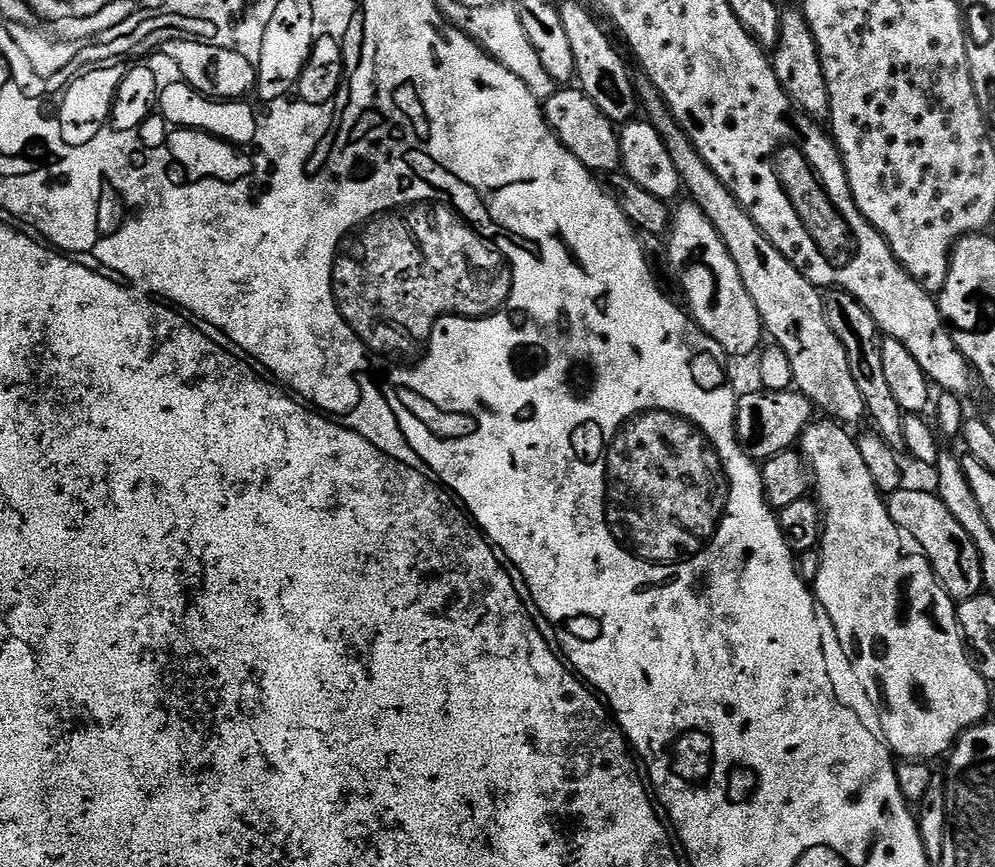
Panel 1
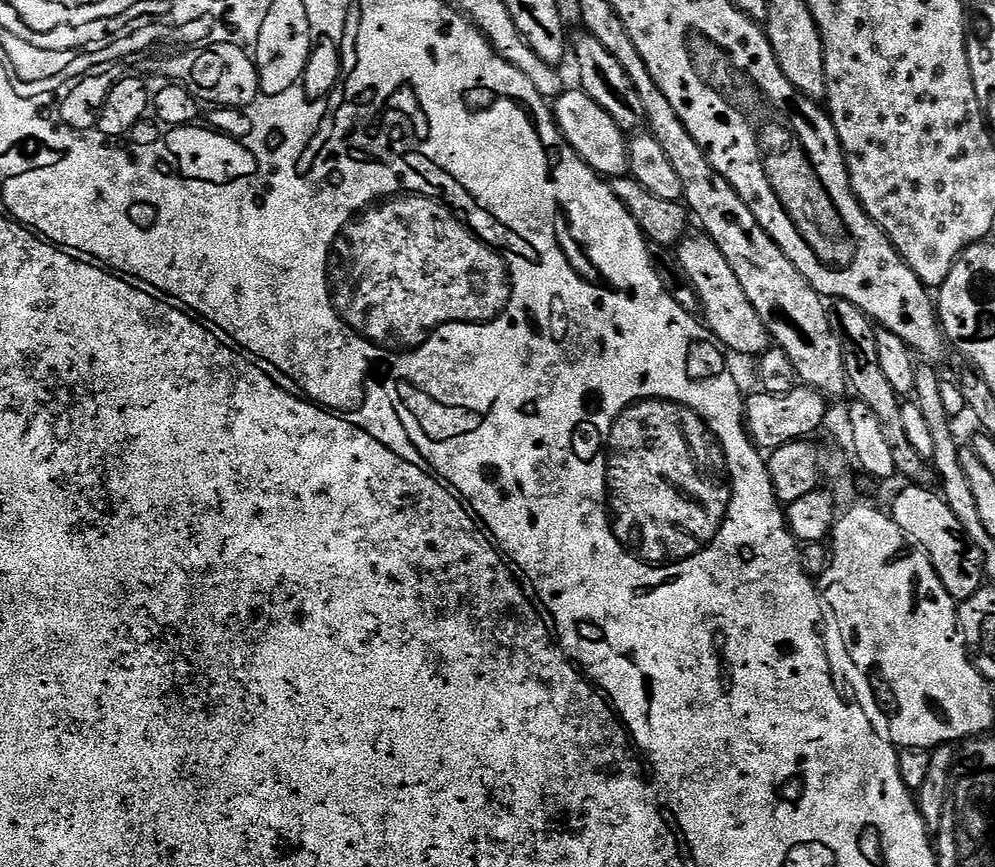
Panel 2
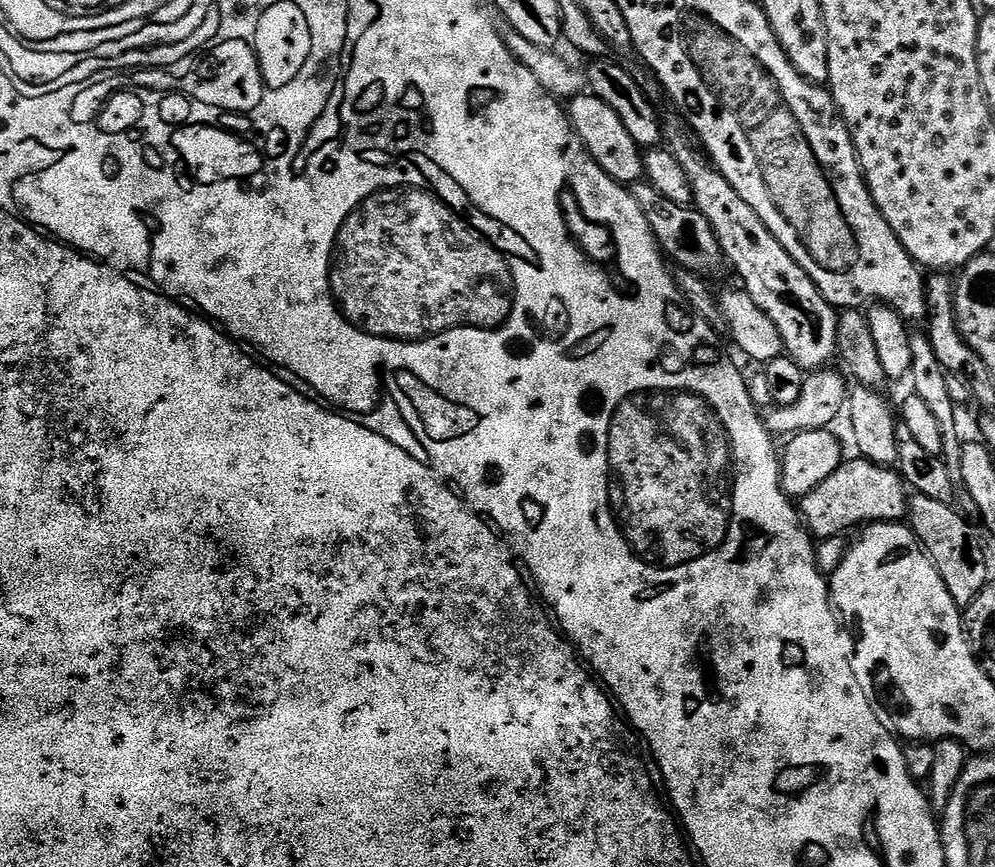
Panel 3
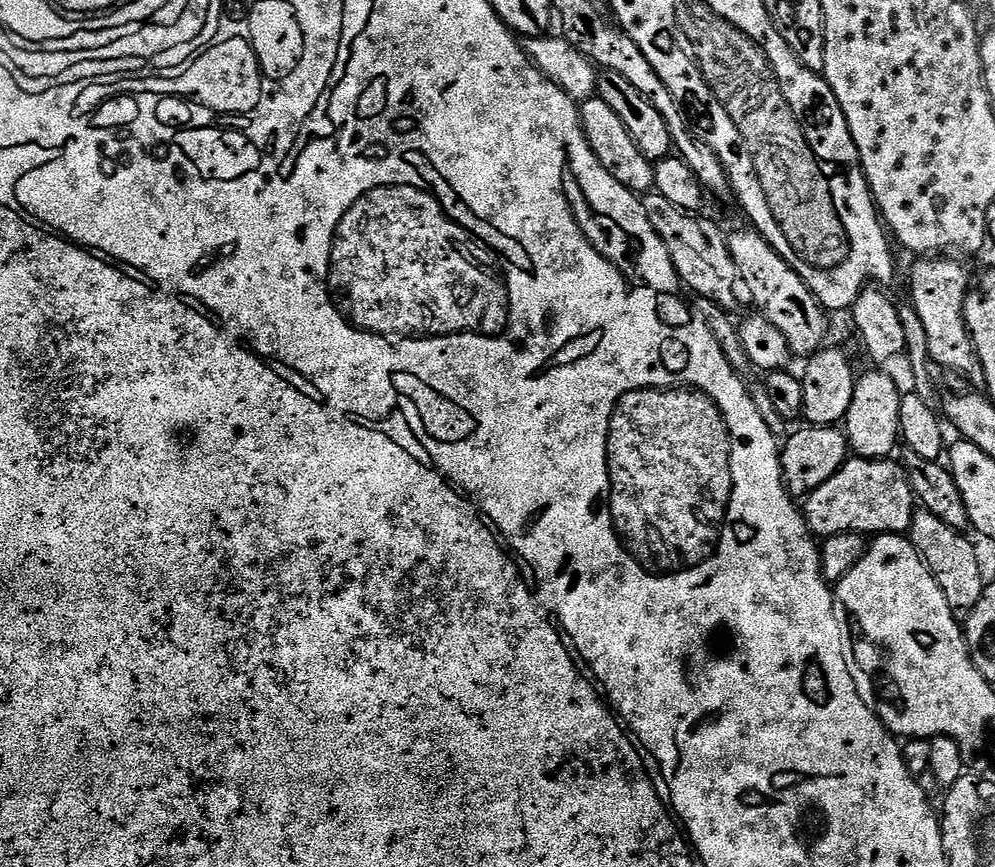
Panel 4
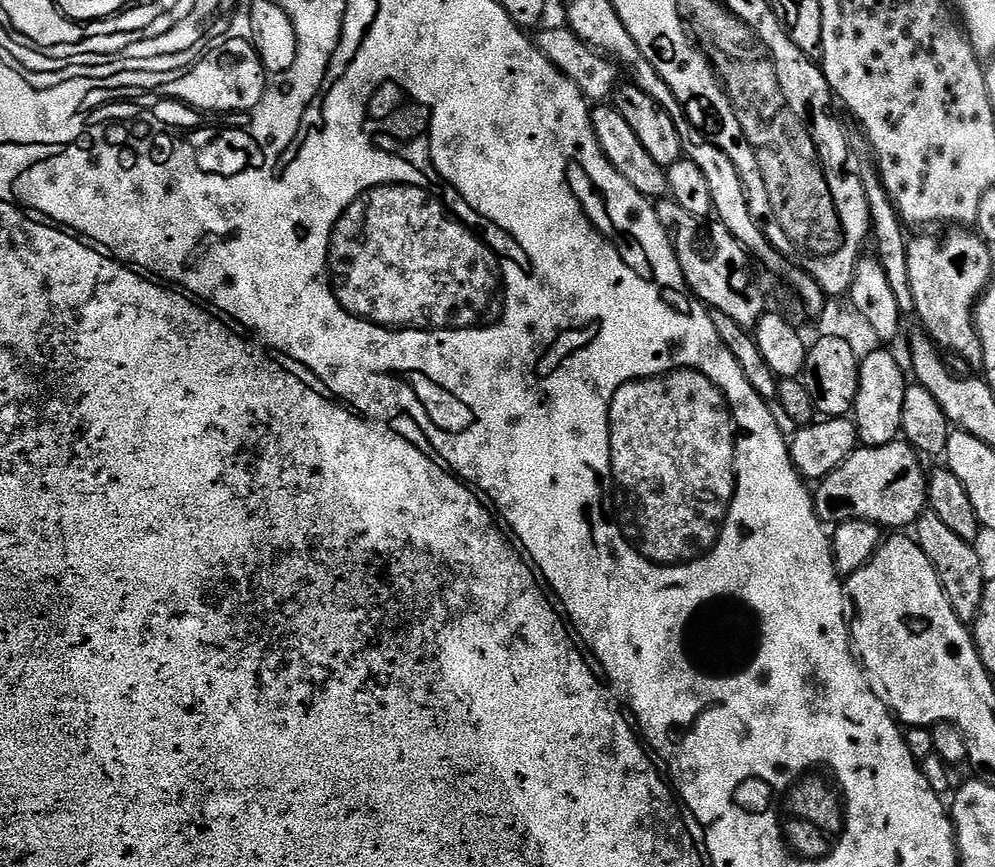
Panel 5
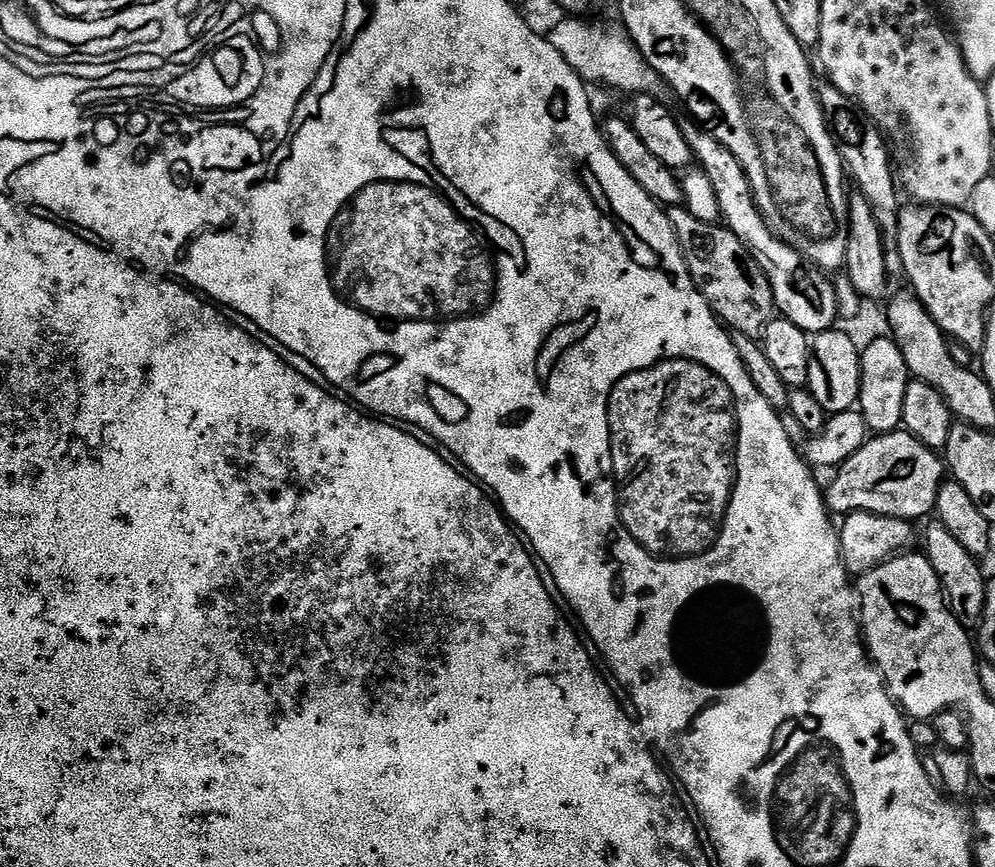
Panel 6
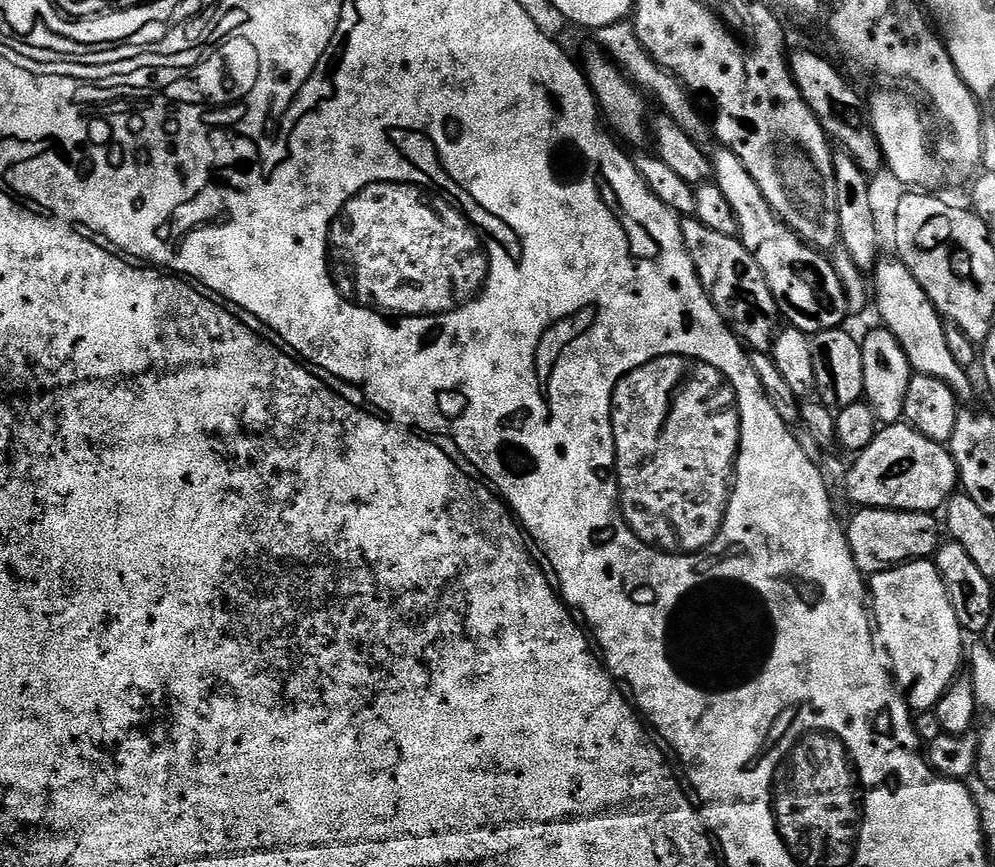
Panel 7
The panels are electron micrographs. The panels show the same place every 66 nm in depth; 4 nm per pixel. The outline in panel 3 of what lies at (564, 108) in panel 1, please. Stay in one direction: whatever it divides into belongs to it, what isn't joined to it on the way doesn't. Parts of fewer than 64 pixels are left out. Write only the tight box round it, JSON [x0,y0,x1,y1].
[566,94,644,186]

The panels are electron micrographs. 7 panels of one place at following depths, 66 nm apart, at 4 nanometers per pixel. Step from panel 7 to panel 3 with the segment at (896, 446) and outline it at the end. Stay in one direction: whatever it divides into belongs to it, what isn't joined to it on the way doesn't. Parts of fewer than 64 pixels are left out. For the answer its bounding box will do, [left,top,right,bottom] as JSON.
[799,458,910,540]

